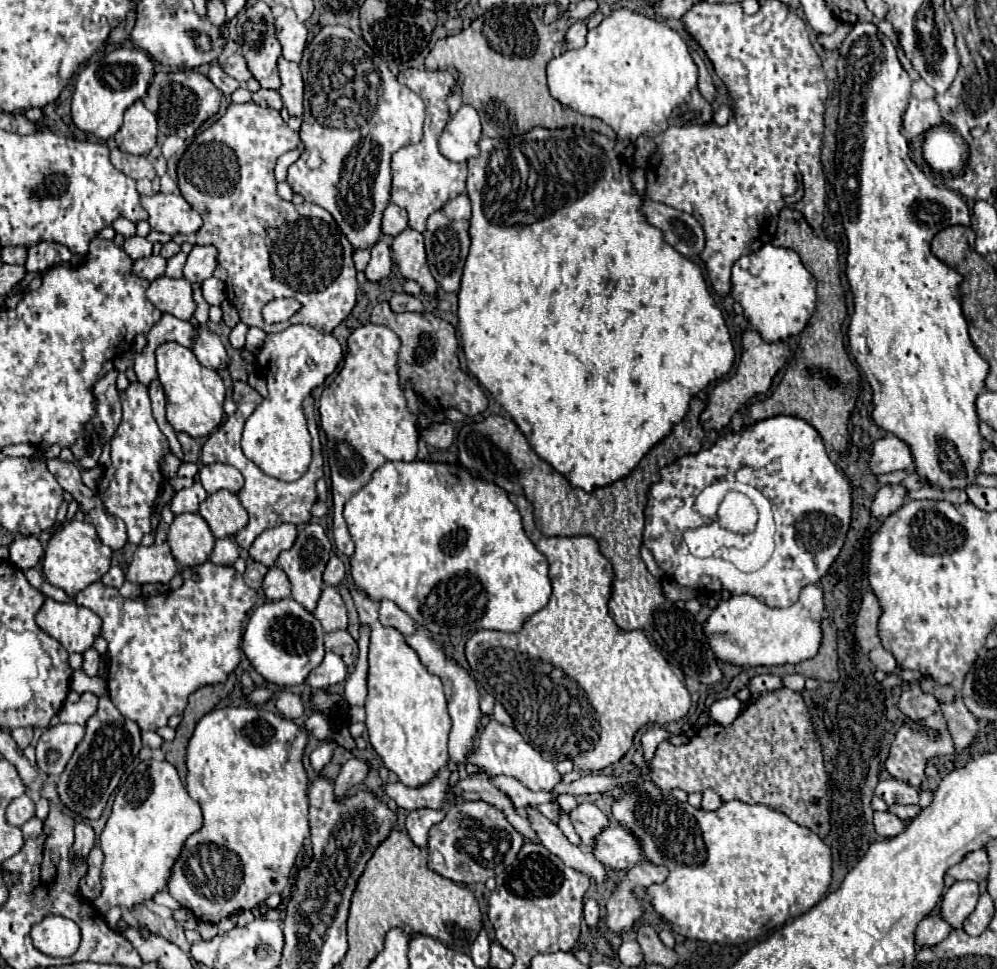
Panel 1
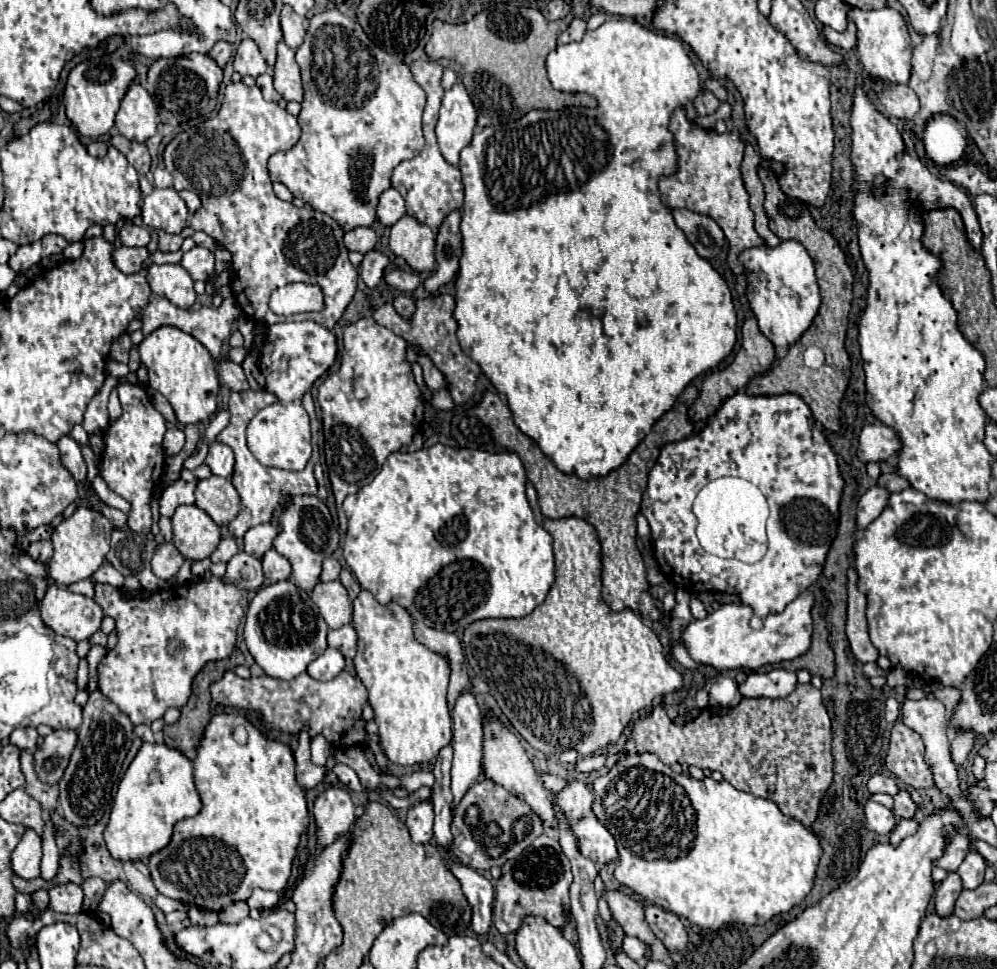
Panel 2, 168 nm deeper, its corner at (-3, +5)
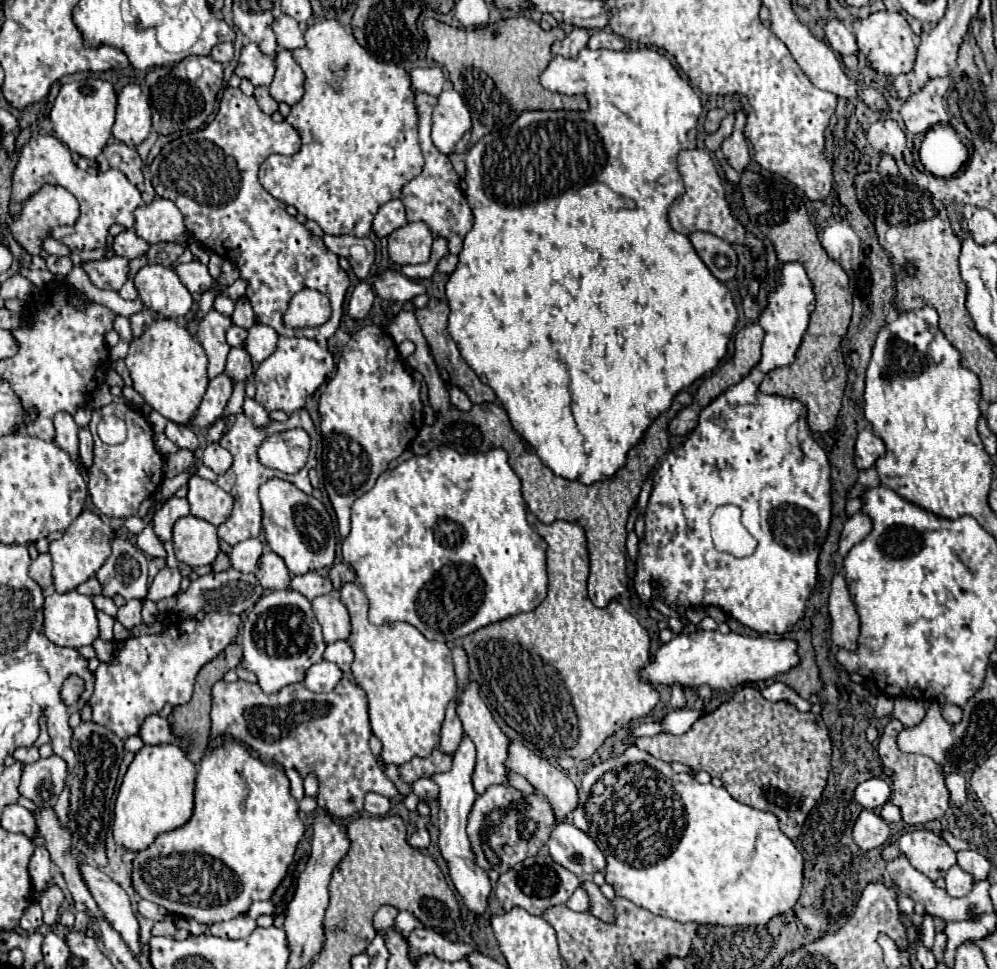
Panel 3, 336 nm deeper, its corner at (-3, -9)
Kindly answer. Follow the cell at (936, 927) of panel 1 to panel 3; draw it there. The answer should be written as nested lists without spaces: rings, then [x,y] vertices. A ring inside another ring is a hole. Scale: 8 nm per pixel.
[[[954,866],[948,870],[946,874],[946,892],[954,898],[960,898],[964,894],[968,894],[974,886],[974,880],[968,872],[964,872],[960,866]]]

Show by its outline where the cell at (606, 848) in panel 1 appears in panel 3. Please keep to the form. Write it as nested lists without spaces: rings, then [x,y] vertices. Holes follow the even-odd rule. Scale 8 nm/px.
[[[572,822],[556,824],[548,840],[550,856],[578,878],[606,870],[606,858],[590,836],[578,830]]]

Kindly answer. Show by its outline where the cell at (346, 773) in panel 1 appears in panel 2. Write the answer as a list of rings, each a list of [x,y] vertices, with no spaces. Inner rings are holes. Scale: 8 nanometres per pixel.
[[[326,788],[326,792],[314,800],[314,820],[320,850],[348,834],[356,820],[356,808],[348,796],[348,790]]]

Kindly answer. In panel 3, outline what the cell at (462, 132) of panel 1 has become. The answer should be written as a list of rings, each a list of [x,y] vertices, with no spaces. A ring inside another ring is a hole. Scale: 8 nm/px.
[[[447,81],[434,108],[432,142],[442,154],[450,156],[466,132],[470,132],[470,112],[462,96]]]

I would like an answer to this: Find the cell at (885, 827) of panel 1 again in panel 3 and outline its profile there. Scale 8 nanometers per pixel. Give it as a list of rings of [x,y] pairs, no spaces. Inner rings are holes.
[[[862,810],[854,824],[854,842],[864,850],[882,848],[890,838],[890,826],[874,812]]]

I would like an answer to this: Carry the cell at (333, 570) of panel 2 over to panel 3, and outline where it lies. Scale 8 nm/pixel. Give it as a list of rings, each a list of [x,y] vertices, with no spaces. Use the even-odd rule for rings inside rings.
[[[308,572],[304,576],[294,576],[292,578],[294,590],[304,594],[308,600],[314,600],[316,596],[330,594],[332,592],[332,582],[328,576],[322,576],[318,572]]]

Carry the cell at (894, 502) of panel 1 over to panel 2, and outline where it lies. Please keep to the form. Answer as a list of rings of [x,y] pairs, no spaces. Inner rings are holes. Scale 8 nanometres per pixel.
[[[874,486],[874,488],[866,490],[858,500],[856,526],[866,528],[874,518],[878,518],[886,506],[886,498],[888,498],[888,490],[882,486]]]

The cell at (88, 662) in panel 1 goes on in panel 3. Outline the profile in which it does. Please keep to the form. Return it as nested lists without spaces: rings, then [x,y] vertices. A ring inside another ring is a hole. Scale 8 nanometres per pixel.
[[[98,612],[98,620],[100,620],[100,640],[104,642],[112,642],[112,626],[114,626],[114,618],[104,614],[104,612]]]

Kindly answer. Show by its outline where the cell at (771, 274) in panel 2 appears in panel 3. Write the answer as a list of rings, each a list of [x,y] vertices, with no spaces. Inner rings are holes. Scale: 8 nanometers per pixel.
[[[780,264],[776,268],[776,280],[778,282],[774,290],[768,292],[766,308],[758,318],[758,324],[766,332],[762,360],[740,384],[728,388],[700,412],[698,428],[680,448],[666,454],[654,474],[656,480],[652,478],[650,504],[644,514],[646,530],[644,540],[640,542],[633,584],[636,595],[646,606],[652,606],[654,589],[651,583],[656,580],[662,586],[664,600],[670,606],[718,606],[740,624],[760,634],[786,634],[804,616],[806,600],[818,582],[818,554],[826,540],[832,518],[830,466],[826,466],[826,472],[818,472],[818,478],[802,478],[800,466],[804,452],[800,446],[792,446],[786,440],[786,430],[804,414],[804,404],[792,398],[766,396],[758,390],[758,384],[768,372],[794,362],[796,350],[816,304],[814,286],[802,264]],[[728,502],[734,502],[744,510],[742,524],[758,538],[758,548],[750,558],[738,560],[730,554],[718,554],[712,544],[708,518],[716,506]]]

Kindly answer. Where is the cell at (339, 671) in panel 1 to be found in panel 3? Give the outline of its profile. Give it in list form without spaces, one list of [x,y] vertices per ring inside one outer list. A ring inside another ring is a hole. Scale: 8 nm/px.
[[[328,660],[314,664],[304,678],[304,686],[312,692],[330,692],[342,680],[342,670]]]

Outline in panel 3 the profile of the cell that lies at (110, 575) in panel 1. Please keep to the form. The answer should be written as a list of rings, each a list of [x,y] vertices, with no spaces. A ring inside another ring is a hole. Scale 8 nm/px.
[[[92,576],[92,578],[86,580],[84,584],[80,584],[76,590],[78,590],[80,594],[84,594],[84,596],[96,596],[96,594],[102,592],[102,584],[98,582],[96,576]]]

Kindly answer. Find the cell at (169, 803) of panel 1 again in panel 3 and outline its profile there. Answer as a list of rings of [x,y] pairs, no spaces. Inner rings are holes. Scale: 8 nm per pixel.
[[[146,744],[134,756],[116,798],[112,824],[114,842],[130,852],[142,852],[142,848],[154,844],[160,834],[184,826],[194,810],[194,780],[196,768],[176,744]]]

